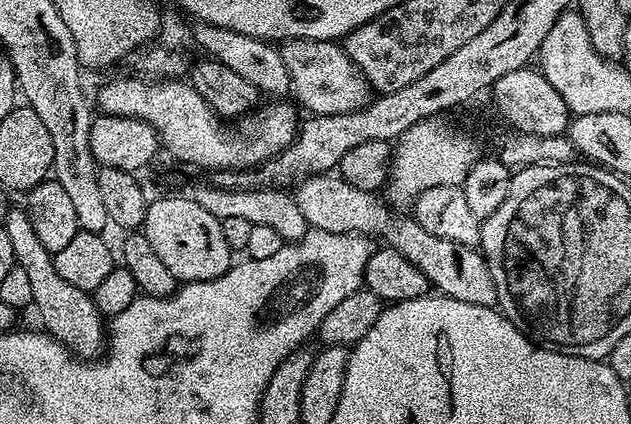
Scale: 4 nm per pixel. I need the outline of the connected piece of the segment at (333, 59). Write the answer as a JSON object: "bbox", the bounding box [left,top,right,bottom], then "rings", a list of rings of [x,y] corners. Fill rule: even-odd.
{"bbox":[281,40,372,116],"rings":[[[289,40],[282,45],[281,51],[291,79],[290,95],[302,111],[304,108],[304,113],[312,116],[349,114],[366,107],[372,99],[371,85],[340,43],[334,40]]]}

